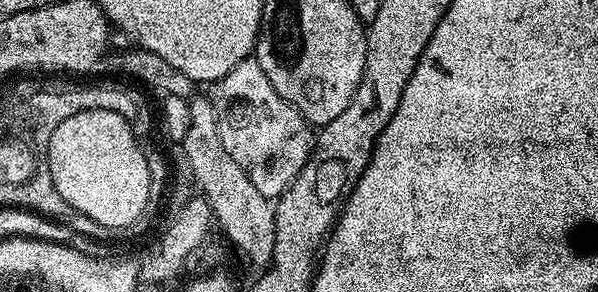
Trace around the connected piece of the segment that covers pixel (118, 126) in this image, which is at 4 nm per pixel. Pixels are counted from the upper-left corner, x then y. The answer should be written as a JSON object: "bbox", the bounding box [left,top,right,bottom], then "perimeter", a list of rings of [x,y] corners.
{"bbox":[47,109,151,228],"perimeter":[[[92,109],[63,119],[51,135],[47,168],[55,191],[92,224],[127,228],[142,218],[147,207],[151,175],[147,171],[146,150],[137,142],[133,127],[115,111]]]}

